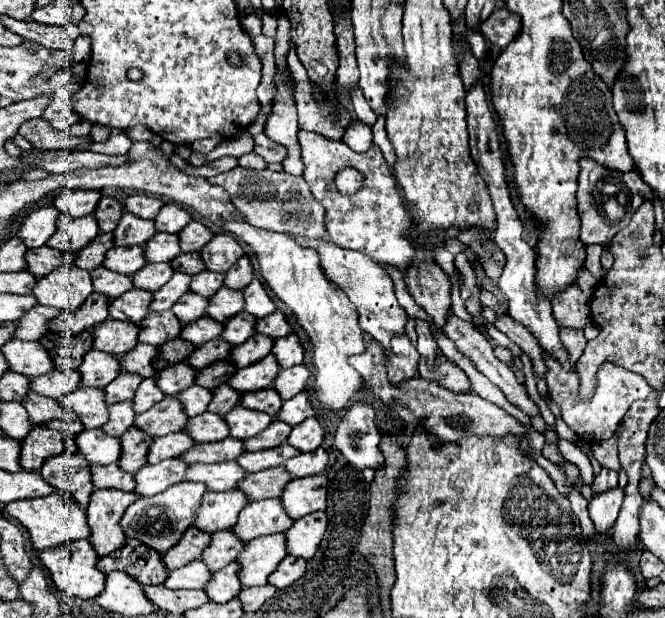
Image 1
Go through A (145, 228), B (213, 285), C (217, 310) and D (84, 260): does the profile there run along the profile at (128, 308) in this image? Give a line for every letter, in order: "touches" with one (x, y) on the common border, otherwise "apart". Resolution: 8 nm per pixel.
A: apart
B: apart
C: apart
D: apart

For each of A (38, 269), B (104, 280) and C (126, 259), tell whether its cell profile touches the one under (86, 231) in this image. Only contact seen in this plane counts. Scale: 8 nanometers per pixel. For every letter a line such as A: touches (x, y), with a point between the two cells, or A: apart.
A: touches (58, 249)
B: apart
C: apart

